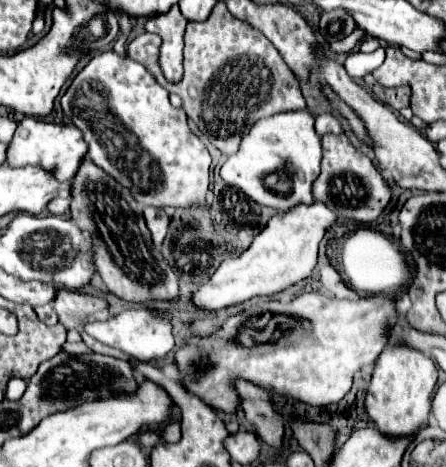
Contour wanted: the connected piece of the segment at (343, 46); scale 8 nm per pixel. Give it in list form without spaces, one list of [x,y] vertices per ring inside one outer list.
[[[354,31],[354,33],[350,33],[348,37],[344,37],[342,41],[330,43],[328,49],[330,49],[332,53],[336,53],[336,55],[348,55],[348,53],[352,53],[352,49],[356,47],[356,43],[360,43],[360,41],[362,41],[362,39],[356,39],[356,31]]]

